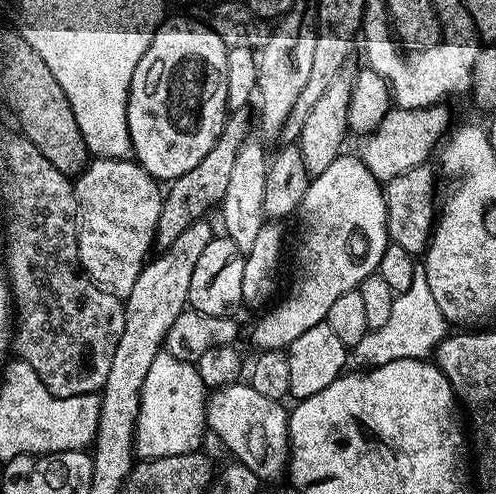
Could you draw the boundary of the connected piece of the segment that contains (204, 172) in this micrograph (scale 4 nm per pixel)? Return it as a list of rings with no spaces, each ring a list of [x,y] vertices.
[[[237,113],[233,117],[232,114],[226,120],[215,147],[211,147],[211,151],[207,151],[207,155],[203,155],[200,163],[191,167],[191,171],[187,171],[187,175],[179,175],[164,190],[155,238],[158,250],[165,249],[171,243],[175,243],[175,239],[179,239],[179,235],[183,235],[183,231],[187,231],[187,227],[200,220],[212,205],[214,208],[220,203],[227,191],[227,178],[231,175],[231,166],[235,163],[237,149],[246,139],[244,115]]]

